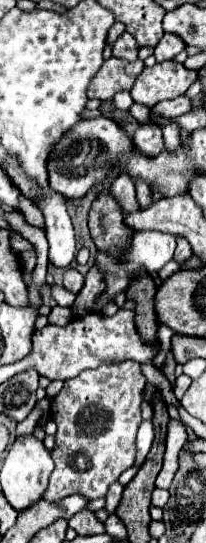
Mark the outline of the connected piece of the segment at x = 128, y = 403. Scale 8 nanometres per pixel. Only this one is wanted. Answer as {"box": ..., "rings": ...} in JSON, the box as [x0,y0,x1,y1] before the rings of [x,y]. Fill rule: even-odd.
{"box":[44,361,146,503],"rings":[[[122,361],[114,365],[102,365],[98,369],[88,369],[80,373],[80,377],[74,377],[64,383],[62,391],[52,401],[52,421],[58,425],[58,431],[54,435],[56,445],[52,449],[54,459],[54,471],[50,475],[50,485],[44,493],[44,499],[54,503],[68,495],[84,495],[88,499],[106,497],[106,489],[118,481],[120,473],[134,465],[136,457],[136,434],[138,426],[142,422],[141,403],[142,392],[146,385],[146,377],[142,373],[142,367],[136,361]]]}

